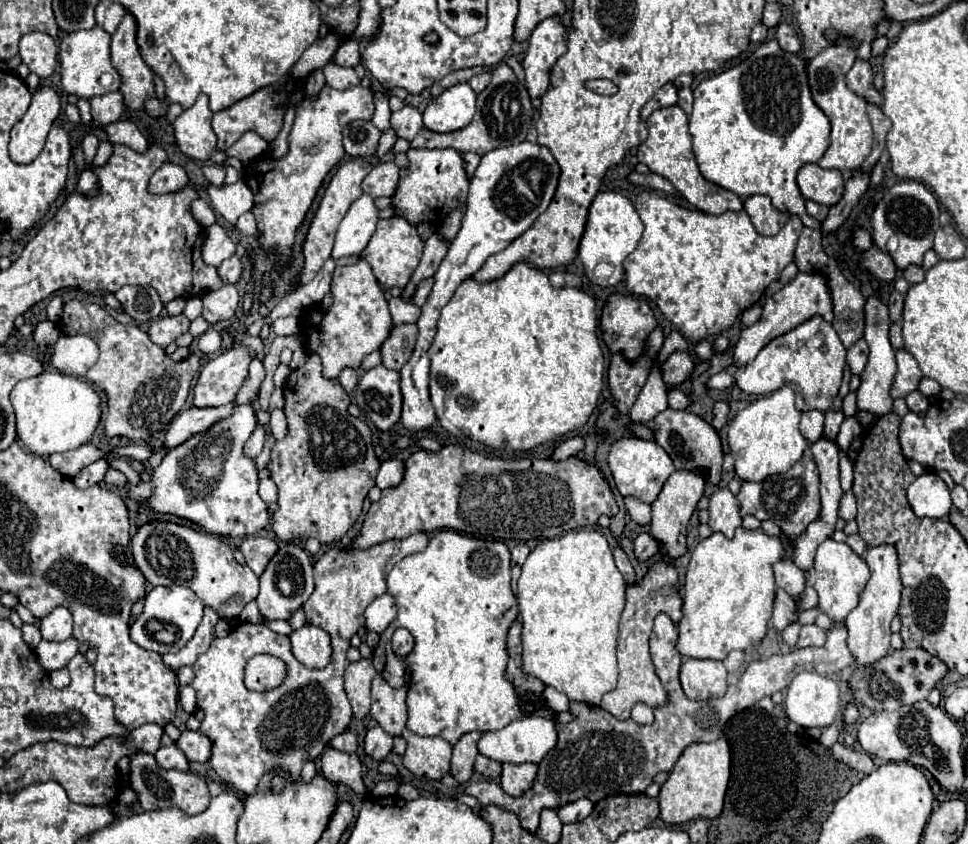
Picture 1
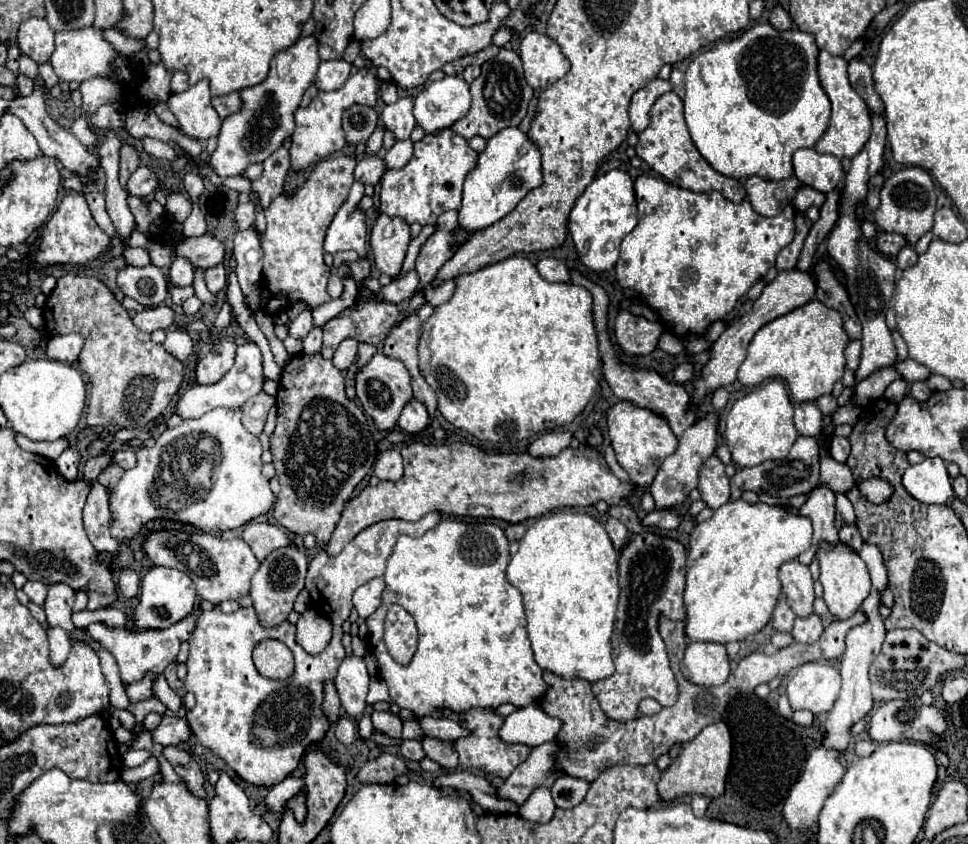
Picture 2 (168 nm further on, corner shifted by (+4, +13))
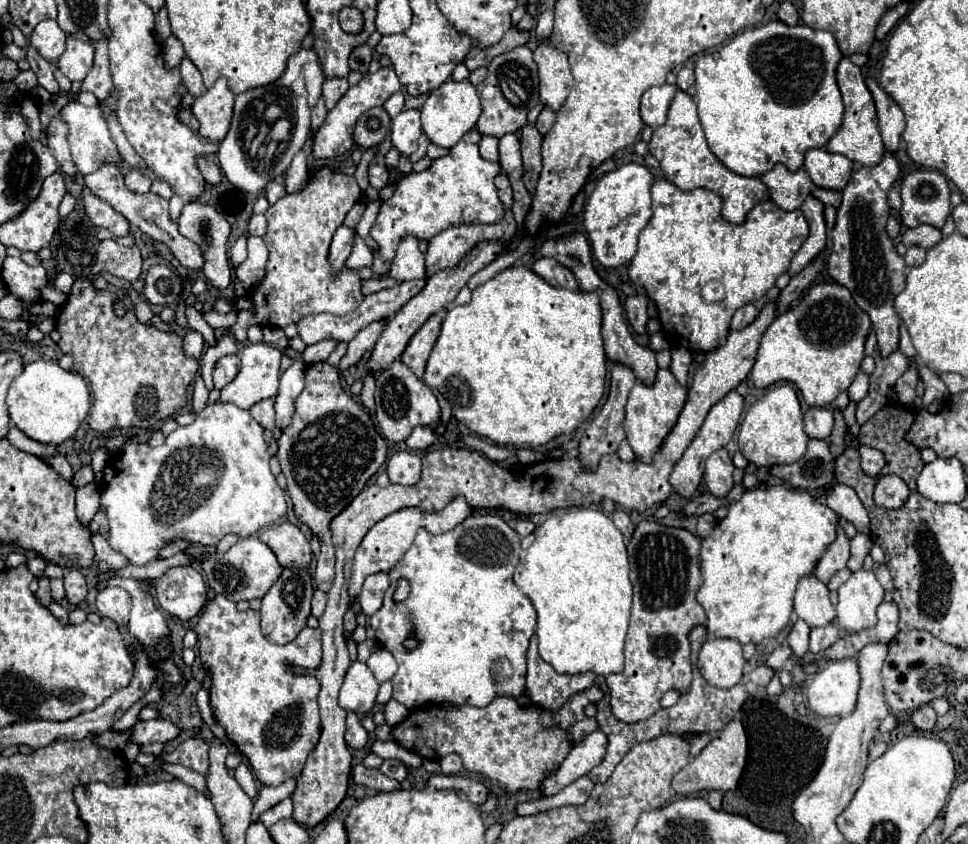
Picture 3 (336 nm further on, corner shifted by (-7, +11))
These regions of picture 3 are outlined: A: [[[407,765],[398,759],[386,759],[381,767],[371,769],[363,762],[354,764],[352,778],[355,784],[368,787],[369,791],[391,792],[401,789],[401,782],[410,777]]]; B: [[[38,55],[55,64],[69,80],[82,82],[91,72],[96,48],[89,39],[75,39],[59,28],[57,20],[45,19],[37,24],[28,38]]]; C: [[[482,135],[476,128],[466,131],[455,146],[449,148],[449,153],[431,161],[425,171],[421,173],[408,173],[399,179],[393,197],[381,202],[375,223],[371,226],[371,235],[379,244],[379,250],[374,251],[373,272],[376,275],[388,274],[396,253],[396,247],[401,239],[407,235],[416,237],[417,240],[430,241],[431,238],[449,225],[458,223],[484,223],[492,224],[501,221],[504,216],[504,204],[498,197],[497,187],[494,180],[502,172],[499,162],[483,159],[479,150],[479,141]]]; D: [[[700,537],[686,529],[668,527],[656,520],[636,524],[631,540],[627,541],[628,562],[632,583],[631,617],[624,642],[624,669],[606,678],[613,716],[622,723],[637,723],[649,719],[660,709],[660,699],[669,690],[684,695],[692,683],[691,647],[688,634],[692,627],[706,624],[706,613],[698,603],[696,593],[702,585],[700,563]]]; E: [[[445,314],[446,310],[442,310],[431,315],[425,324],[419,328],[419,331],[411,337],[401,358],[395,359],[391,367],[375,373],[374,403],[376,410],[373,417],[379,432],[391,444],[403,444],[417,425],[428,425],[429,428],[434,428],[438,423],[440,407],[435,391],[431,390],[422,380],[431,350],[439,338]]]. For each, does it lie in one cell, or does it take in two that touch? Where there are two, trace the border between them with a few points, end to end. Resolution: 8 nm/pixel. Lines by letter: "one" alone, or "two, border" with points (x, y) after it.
A: two, border (378, 767), (386, 776), (400, 782)
B: two, border (69, 35), (65, 39), (64, 50), (55, 63)
C: one
D: one
E: two, border (399, 360), (410, 369), (421, 380)

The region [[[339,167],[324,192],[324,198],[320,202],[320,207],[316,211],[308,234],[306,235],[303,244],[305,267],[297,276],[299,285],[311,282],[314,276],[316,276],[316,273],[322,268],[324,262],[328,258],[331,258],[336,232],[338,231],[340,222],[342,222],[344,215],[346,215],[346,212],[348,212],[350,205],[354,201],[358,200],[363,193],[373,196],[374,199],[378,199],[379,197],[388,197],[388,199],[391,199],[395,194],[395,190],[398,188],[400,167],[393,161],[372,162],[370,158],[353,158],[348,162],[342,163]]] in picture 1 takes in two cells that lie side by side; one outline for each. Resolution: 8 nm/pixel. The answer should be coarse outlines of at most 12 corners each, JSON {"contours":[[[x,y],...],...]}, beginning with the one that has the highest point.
{"contours":[[[370,158],[342,163],[303,244],[299,285],[331,258],[336,232],[362,196]],[[393,161],[374,162],[363,193],[391,199],[400,181]]]}

